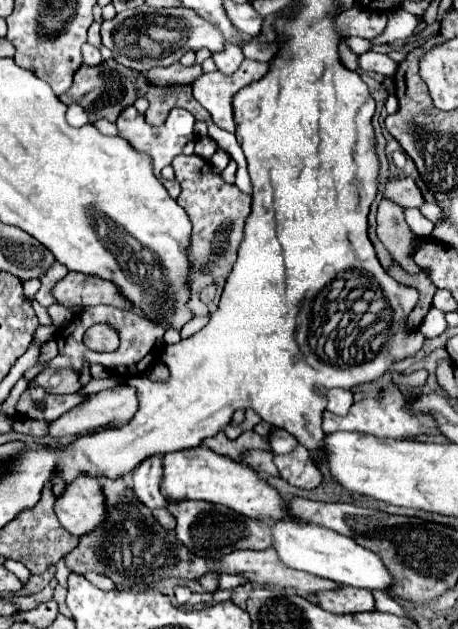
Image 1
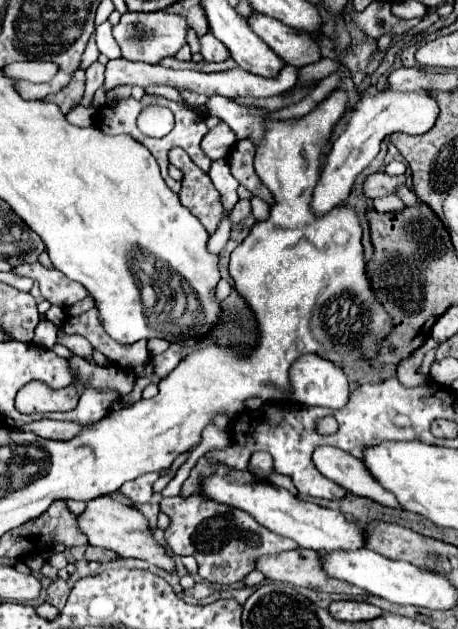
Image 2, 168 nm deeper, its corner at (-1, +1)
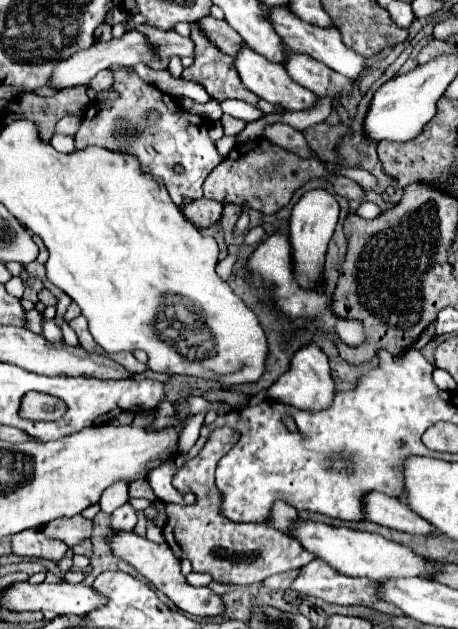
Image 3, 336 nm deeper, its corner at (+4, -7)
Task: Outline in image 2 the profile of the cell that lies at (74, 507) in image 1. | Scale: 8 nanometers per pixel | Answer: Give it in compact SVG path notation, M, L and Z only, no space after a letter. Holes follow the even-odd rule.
M102 496L102 500L90 500L84 514L78 516L78 526L88 536L92 546L108 548L122 558L146 560L152 566L156 566L160 570L166 570L166 572L176 572L176 564L170 558L170 554L166 552L166 548L160 542L154 540L148 520L136 508L128 508L112 496Z

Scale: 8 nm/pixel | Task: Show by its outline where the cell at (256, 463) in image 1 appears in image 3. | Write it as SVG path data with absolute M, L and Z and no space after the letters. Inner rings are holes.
M278 500L272 506L272 518L273 522L271 522L271 524L273 524L279 532L287 532L289 524L293 524L295 520L298 520L298 512L293 506Z

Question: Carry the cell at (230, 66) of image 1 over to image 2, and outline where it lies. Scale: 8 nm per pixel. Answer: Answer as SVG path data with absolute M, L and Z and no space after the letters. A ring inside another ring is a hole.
M204 34L198 40L200 40L200 54L204 56L204 60L220 62L220 60L230 58L228 48L220 40L216 40L212 34Z

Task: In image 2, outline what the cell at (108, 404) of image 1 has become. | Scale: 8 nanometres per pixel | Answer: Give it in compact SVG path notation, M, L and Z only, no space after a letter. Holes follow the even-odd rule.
M38 420L38 422L30 422L18 428L20 432L32 432L40 438L48 438L48 440L68 440L74 438L82 426L78 424L70 424L70 422L52 422L52 420Z

